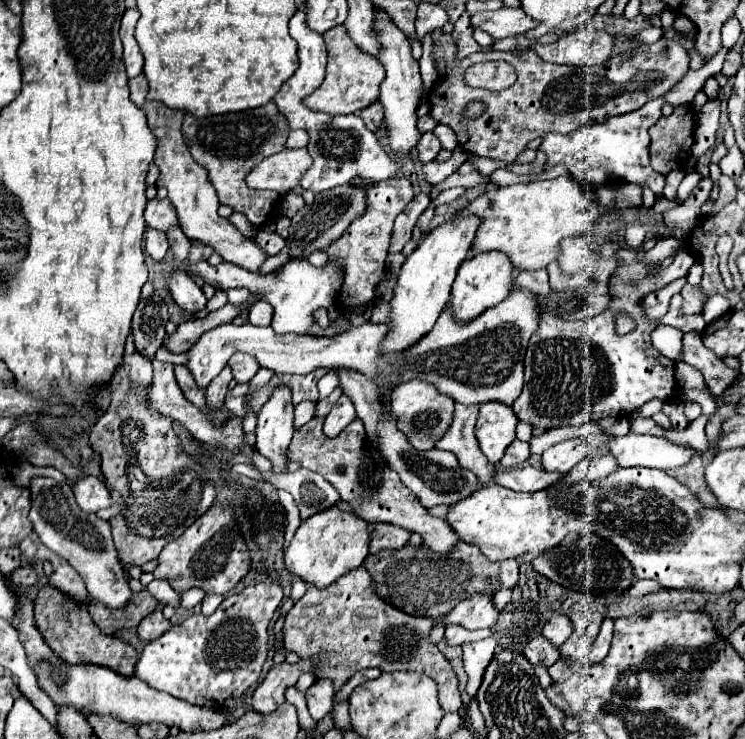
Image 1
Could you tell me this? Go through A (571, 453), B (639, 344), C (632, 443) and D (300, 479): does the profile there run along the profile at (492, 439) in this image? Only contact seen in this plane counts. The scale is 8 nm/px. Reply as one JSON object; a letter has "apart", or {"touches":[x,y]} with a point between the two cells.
{"A":"apart","B":{"touches":[515,414]},"C":"apart","D":"apart"}

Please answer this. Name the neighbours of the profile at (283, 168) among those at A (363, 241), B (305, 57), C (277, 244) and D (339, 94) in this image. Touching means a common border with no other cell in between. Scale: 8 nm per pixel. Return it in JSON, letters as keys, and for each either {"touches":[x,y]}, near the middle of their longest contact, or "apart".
{"A":"apart","B":{"touches":[309,167]},"C":"apart","D":"apart"}

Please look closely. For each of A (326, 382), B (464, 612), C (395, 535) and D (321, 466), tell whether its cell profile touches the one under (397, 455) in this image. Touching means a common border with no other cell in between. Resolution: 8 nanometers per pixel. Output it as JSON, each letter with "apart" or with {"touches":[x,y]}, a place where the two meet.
{"A":{"touches":[338,377]},"B":"apart","C":"apart","D":{"touches":[407,487]}}

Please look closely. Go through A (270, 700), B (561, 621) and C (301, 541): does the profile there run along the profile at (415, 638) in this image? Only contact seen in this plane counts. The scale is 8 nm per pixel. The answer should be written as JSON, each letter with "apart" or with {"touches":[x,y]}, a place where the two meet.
{"A":{"touches":[310,661]},"B":"apart","C":{"touches":[336,580]}}

